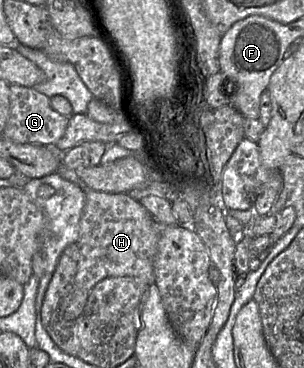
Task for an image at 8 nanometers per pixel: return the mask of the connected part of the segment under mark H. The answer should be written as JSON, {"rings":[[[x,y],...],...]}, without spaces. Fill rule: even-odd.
{"rings":[[[85,188],[85,205],[79,222],[79,237],[76,242],[79,249],[77,272],[69,293],[69,304],[64,311],[68,322],[76,320],[83,312],[91,289],[100,281],[109,277],[134,277],[148,285],[154,284],[154,261],[157,254],[159,223],[149,214],[139,201],[127,193],[106,193]]]}

